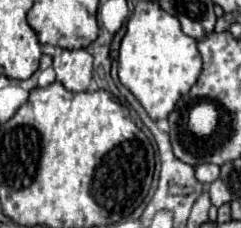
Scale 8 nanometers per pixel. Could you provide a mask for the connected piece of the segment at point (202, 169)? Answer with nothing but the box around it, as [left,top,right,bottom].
[196,164,220,184]

